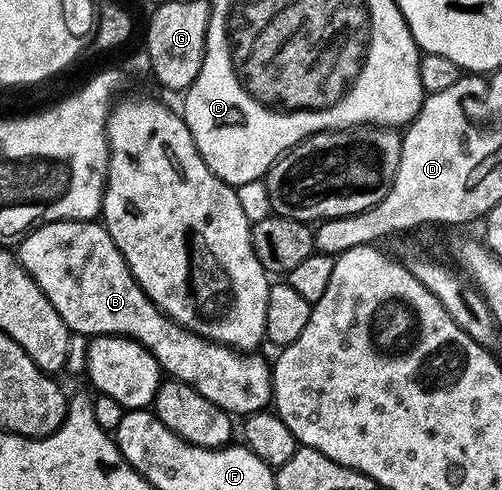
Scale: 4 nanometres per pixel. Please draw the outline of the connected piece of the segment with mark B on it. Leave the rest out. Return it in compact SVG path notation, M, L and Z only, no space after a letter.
M59 220L53 224L45 224L34 232L29 232L19 241L18 259L30 278L36 280L37 286L46 294L46 298L58 310L62 322L66 322L69 333L77 337L88 336L127 336L137 340L149 348L159 361L161 369L171 379L181 380L202 394L202 398L210 398L214 406L236 418L252 416L255 412L265 411L273 403L272 374L270 364L260 354L241 354L223 344L213 344L211 340L203 340L185 328L173 324L154 301L142 290L142 286L134 278L126 258L116 248L116 243L107 228L100 222L83 220Z

